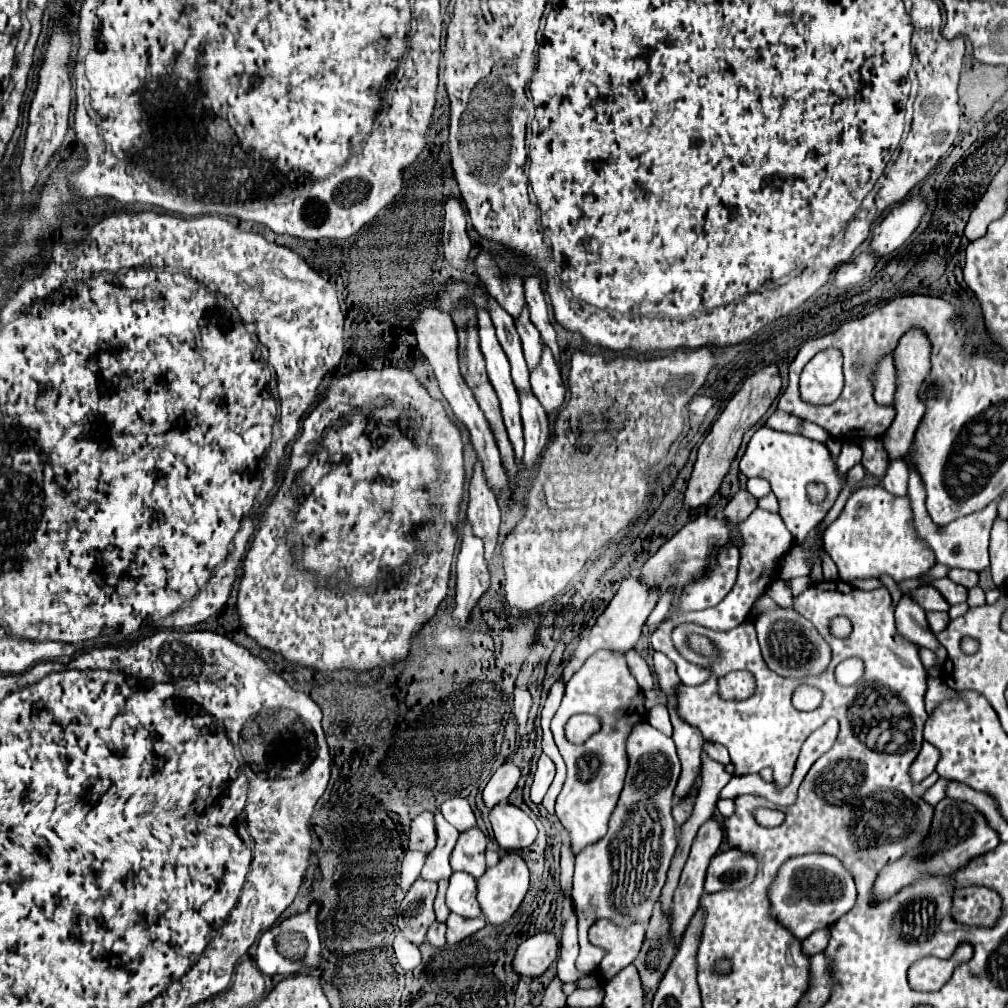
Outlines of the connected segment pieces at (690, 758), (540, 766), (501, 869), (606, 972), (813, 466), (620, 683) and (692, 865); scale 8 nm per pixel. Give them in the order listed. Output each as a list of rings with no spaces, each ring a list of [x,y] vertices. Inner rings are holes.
[[[671,698],[671,722],[673,722],[673,740],[677,746],[677,754],[681,760],[681,776],[675,788],[675,798],[683,800],[691,794],[691,790],[697,786],[697,780],[701,778],[701,746],[703,746],[703,736],[699,734],[697,728],[689,726],[687,722],[683,722],[677,712],[675,712],[675,700]]]
[[[541,754],[539,762],[537,762],[537,772],[535,772],[535,780],[531,786],[531,800],[535,804],[541,804],[541,800],[545,798],[551,782],[555,778],[555,764],[551,762],[549,756]]]
[[[515,852],[505,854],[497,866],[487,868],[485,876],[477,880],[477,900],[481,904],[481,910],[487,918],[487,922],[491,922],[493,926],[505,924],[519,908],[527,888],[529,888],[529,870],[527,870],[525,860],[519,854],[515,854]]]
[[[607,918],[597,920],[589,928],[589,942],[605,950],[605,958],[599,964],[599,976],[605,982],[609,982],[619,970],[635,960],[645,939],[645,932],[644,923],[619,926]]]
[[[761,426],[753,434],[751,442],[747,444],[747,450],[741,458],[741,472],[747,478],[757,476],[757,478],[765,478],[771,484],[771,490],[775,492],[775,496],[779,500],[779,514],[781,514],[785,526],[793,532],[797,542],[803,542],[807,532],[813,530],[825,518],[825,514],[829,512],[837,494],[843,488],[843,478],[839,478],[837,468],[831,460],[831,454],[823,442],[809,440],[799,434],[779,432],[779,430],[767,428],[767,426]],[[811,482],[823,484],[827,488],[825,500],[809,502],[807,484],[811,484]]]
[[[599,650],[567,682],[563,702],[551,722],[551,732],[567,764],[567,780],[561,794],[557,796],[555,814],[569,832],[575,854],[583,846],[593,844],[605,836],[607,822],[617,806],[627,772],[625,738],[631,728],[643,720],[643,692],[627,668],[625,656]],[[575,714],[595,714],[601,720],[601,730],[595,732],[585,744],[573,744],[565,738],[565,724]]]
[[[715,818],[707,820],[707,822],[699,828],[699,832],[697,832],[697,836],[695,836],[695,840],[693,840],[693,846],[691,846],[691,852],[689,852],[689,858],[687,858],[687,864],[685,864],[685,868],[683,868],[683,872],[681,872],[681,880],[679,880],[679,886],[677,886],[675,896],[673,896],[673,924],[671,924],[671,930],[673,930],[673,934],[675,934],[677,944],[679,944],[683,932],[685,932],[689,920],[691,920],[691,916],[693,916],[695,910],[699,908],[699,900],[701,900],[701,894],[703,894],[703,884],[705,884],[707,868],[709,868],[711,858],[719,852],[721,842],[723,842],[723,826],[721,826],[719,820],[715,820]]]

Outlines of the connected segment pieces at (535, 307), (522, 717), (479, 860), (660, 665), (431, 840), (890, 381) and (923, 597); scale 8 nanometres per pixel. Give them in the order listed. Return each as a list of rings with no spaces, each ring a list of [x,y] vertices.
[[[527,276],[523,282],[525,288],[525,302],[529,306],[531,312],[531,320],[537,326],[537,330],[541,332],[543,344],[547,344],[553,352],[553,356],[559,360],[559,346],[555,340],[555,330],[549,322],[549,314],[547,314],[547,304],[545,304],[545,296],[541,290],[541,280],[539,276]]]
[[[515,687],[514,690],[514,718],[520,729],[524,728],[528,721],[528,714],[532,706],[532,697],[527,689]]]
[[[469,828],[457,840],[451,854],[451,868],[469,872],[479,878],[485,872],[485,834],[479,828]]]
[[[655,652],[653,654],[653,668],[655,668],[655,676],[659,680],[659,686],[665,690],[665,692],[673,692],[673,688],[681,682],[677,672],[675,672],[675,664],[663,656],[661,652]]]
[[[423,812],[417,818],[413,818],[409,848],[423,850],[423,852],[429,852],[431,848],[435,848],[435,814],[433,812]]]
[[[893,352],[883,356],[877,362],[875,374],[871,376],[875,402],[881,406],[893,406],[895,390],[897,390],[897,368],[893,360]]]
[[[921,586],[921,588],[913,590],[911,594],[915,594],[915,600],[925,610],[939,610],[939,612],[947,612],[949,610],[947,600],[943,600],[943,594],[939,590],[935,590],[933,586]]]

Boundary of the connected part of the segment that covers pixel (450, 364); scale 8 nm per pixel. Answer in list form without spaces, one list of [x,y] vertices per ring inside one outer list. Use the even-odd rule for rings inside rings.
[[[425,308],[419,314],[419,318],[413,322],[413,330],[415,330],[417,342],[419,342],[419,350],[425,354],[425,358],[433,366],[435,376],[439,380],[439,388],[441,388],[443,396],[447,398],[447,402],[451,404],[453,414],[457,416],[457,420],[461,420],[469,428],[471,442],[473,442],[473,446],[477,450],[479,460],[483,462],[489,486],[493,490],[503,490],[507,486],[507,476],[505,476],[505,470],[503,470],[503,464],[501,464],[501,458],[499,458],[499,450],[497,450],[493,432],[491,432],[491,428],[487,424],[487,418],[483,416],[483,410],[479,408],[479,404],[475,400],[471,388],[467,386],[467,382],[463,380],[463,376],[459,372],[459,364],[457,364],[457,332],[455,332],[455,324],[453,324],[451,316],[447,312],[441,312],[441,310],[427,310]]]

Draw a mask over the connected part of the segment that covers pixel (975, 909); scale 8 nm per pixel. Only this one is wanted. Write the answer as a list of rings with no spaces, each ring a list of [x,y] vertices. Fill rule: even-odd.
[[[961,888],[953,896],[953,918],[967,926],[993,926],[1001,914],[999,894],[989,888]]]

